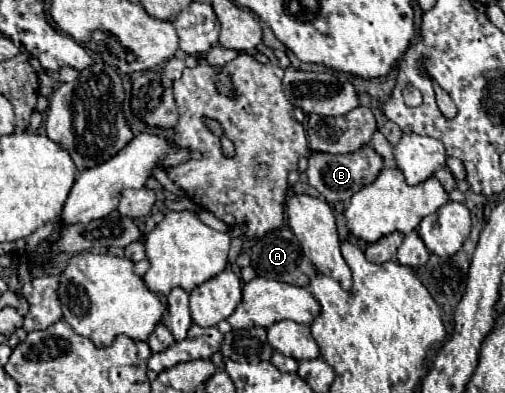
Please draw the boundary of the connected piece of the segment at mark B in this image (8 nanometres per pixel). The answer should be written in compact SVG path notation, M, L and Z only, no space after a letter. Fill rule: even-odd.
M365 145L353 153L343 153L343 155L331 155L331 153L321 153L321 151L311 151L309 155L309 169L307 169L307 179L309 185L315 187L329 203L339 203L339 201L349 201L361 187L369 185L375 181L379 171L383 169L383 159L375 153L373 147Z

